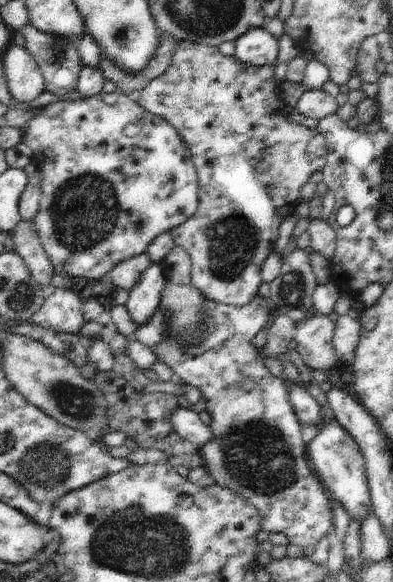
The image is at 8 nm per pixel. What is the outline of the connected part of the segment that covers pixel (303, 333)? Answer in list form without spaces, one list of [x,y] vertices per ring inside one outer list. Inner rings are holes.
[[[313,313],[309,319],[305,315],[299,323],[295,323],[293,351],[299,353],[299,357],[307,367],[311,367],[311,371],[321,369],[327,375],[327,371],[337,363],[339,357],[331,347],[333,329],[335,323],[329,321],[325,315],[317,315],[317,313]]]

